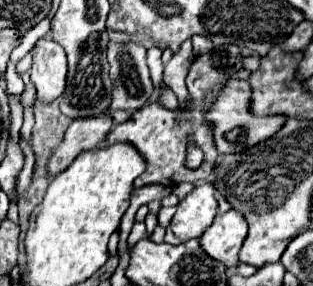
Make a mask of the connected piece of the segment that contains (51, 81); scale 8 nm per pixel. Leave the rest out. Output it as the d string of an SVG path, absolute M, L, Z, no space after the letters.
M40 39L34 47L34 63L30 69L32 83L40 101L54 101L66 87L66 55L52 39Z

